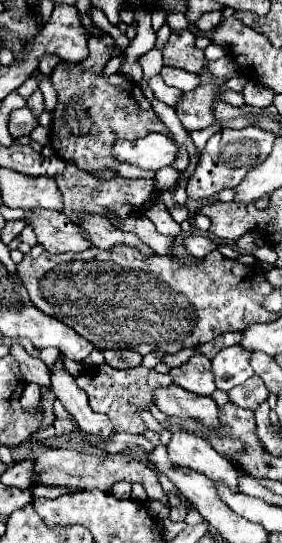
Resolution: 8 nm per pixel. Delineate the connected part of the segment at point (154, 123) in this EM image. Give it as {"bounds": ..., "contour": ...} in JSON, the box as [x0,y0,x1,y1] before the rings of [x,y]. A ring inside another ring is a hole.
{"bounds":[51,34,169,178],"contour":[[[91,34],[89,36],[89,56],[79,64],[63,62],[55,66],[51,74],[53,88],[57,90],[57,106],[53,110],[51,122],[51,148],[63,160],[73,160],[81,170],[95,172],[101,168],[113,168],[119,176],[125,178],[153,178],[155,172],[139,170],[137,166],[127,166],[115,162],[111,146],[117,138],[137,140],[149,132],[169,130],[153,112],[145,96],[137,96],[141,90],[139,84],[125,80],[123,76],[101,78],[101,70],[111,58],[115,40],[109,34]]]}

